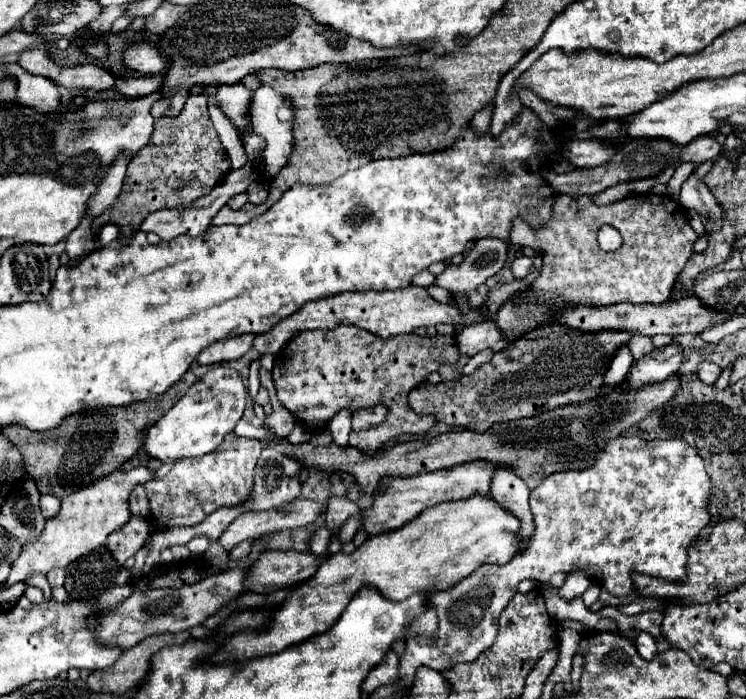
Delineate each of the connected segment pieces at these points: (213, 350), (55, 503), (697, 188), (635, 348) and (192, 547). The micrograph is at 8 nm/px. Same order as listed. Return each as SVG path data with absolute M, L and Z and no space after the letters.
M244 334L244 336L236 336L236 338L228 338L228 340L218 340L216 344L210 344L208 348L204 348L204 352L200 352L198 364L208 366L208 364L216 364L216 362L238 360L252 348L254 338L256 338L254 334Z
M42 496L42 498L40 498L40 510L42 510L44 518L56 516L58 508L60 508L60 500L58 500L56 496Z
M686 180L680 188L680 202L688 208L700 214L702 218L712 218L712 220L722 220L724 212L722 206L712 198L710 190L706 188L704 182L700 180Z
M636 334L636 336L632 338L632 344L630 344L628 348L630 348L634 360L642 360L644 356L648 356L648 354L652 352L654 346L650 344L650 338L648 338L648 336L640 336L640 334Z
M196 537L185 545L191 552L195 552L195 554L204 554L205 551L210 546L210 540L205 537Z

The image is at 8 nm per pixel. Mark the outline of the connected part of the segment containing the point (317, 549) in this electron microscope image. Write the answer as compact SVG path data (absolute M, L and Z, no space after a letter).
M326 526L318 528L312 536L310 536L310 542L308 542L308 552L316 554L316 556L322 556L328 552L328 542L330 542L330 536L332 532L328 532Z

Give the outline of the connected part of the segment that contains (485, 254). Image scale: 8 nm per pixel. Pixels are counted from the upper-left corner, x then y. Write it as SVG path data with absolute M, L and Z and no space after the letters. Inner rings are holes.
M482 238L476 240L476 246L462 258L460 264L448 266L434 278L434 286L446 288L450 292L468 294L502 270L508 260L508 248L504 240Z

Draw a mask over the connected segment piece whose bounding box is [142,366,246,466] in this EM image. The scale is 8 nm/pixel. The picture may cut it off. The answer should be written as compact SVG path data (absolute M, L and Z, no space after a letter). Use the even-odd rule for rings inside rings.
M216 366L208 370L154 426L148 428L142 450L160 464L174 466L180 460L198 460L214 452L224 436L234 430L246 406L246 388L236 370Z

